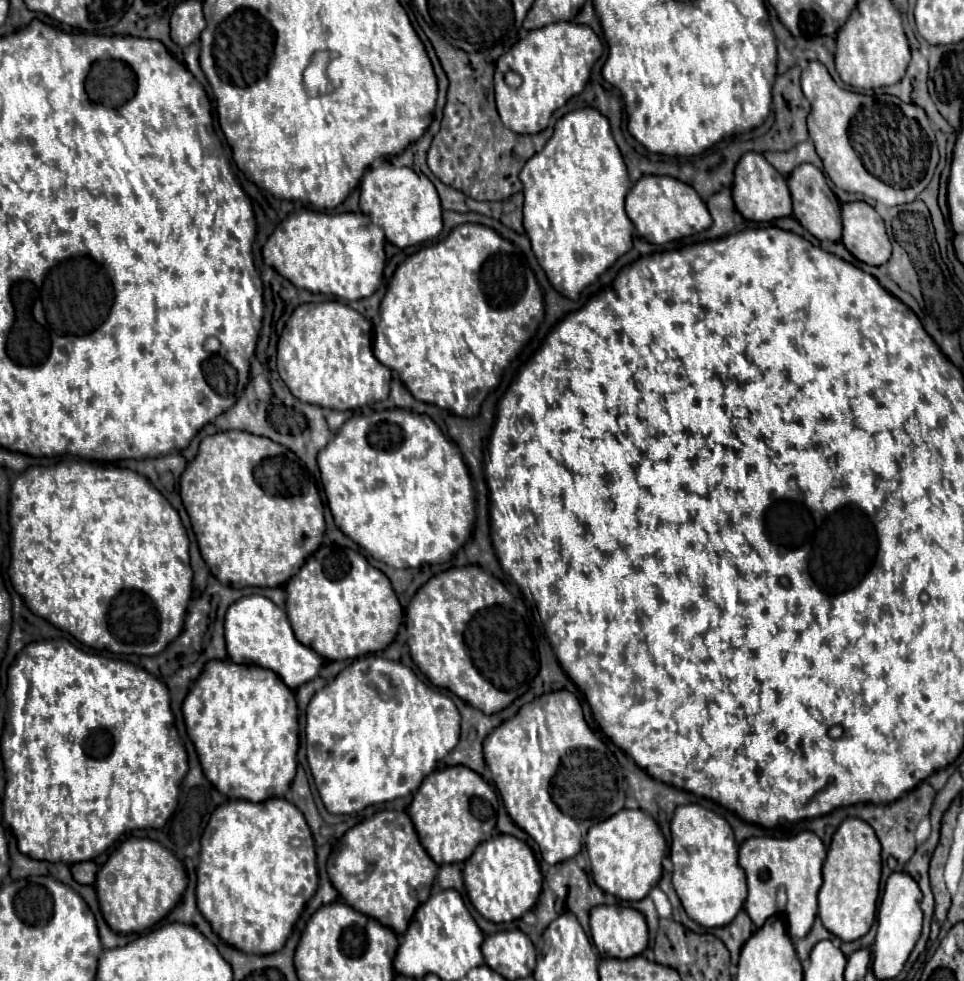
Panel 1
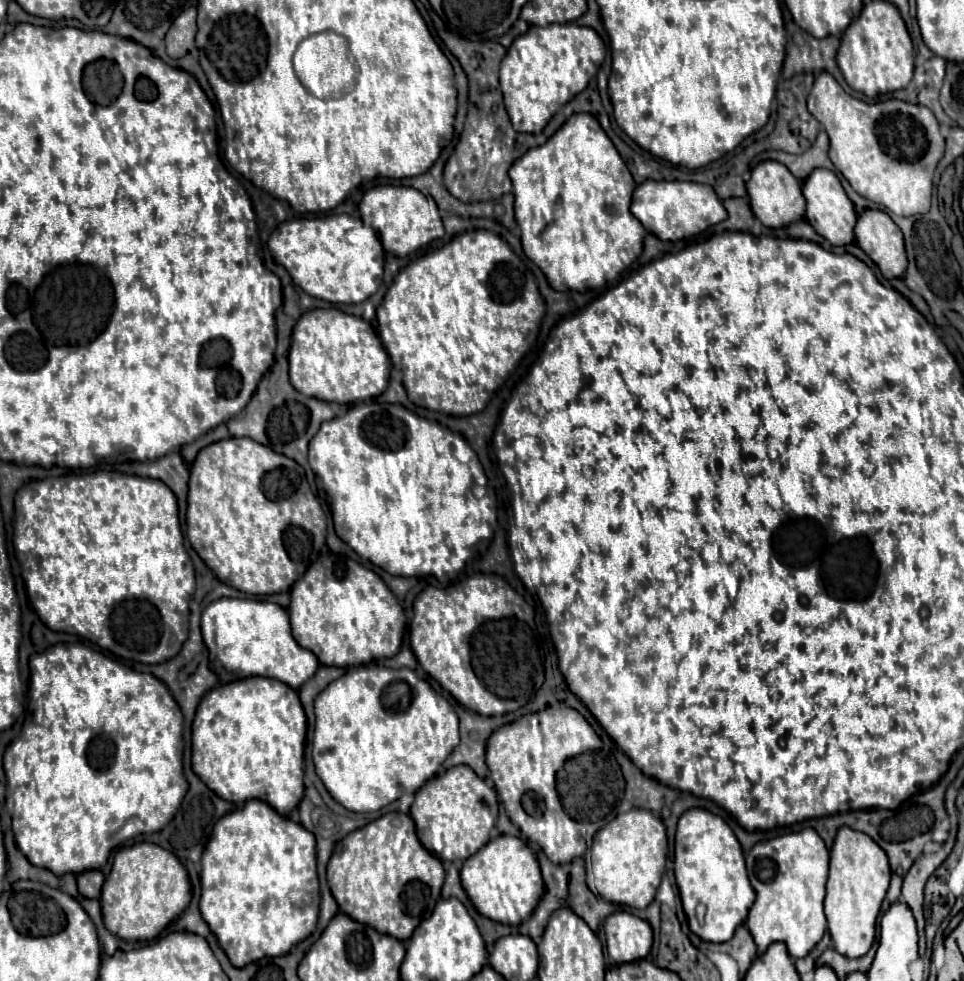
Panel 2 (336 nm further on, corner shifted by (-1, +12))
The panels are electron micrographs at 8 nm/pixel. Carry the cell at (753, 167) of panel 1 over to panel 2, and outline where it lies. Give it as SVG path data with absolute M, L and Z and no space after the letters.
M763 161L751 171L751 179L747 181L747 193L749 193L749 203L755 213L755 217L767 225L767 227L785 227L791 225L805 215L805 197L801 197L801 181L785 169L785 165L777 161Z

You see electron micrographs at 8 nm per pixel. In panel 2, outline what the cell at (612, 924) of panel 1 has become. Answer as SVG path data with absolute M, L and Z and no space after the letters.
M613 913L605 919L607 953L615 963L645 959L653 945L651 925L631 913Z

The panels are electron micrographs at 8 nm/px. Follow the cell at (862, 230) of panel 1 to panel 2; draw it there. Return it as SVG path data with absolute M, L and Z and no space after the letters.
M867 209L855 227L857 245L871 257L885 279L901 279L907 269L901 229L883 211Z

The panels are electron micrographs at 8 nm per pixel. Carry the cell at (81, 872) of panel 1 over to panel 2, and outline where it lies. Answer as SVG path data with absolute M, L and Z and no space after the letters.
M83 871L77 875L79 893L87 899L99 899L101 887L103 887L103 875L101 871Z

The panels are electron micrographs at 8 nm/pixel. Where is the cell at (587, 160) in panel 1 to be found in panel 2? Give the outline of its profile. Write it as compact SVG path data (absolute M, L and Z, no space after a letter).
M575 113L569 121L541 147L529 149L509 169L515 195L515 219L521 229L523 253L545 273L555 291L585 293L597 289L621 275L643 251L643 225L631 215L633 177L621 155L589 113Z

